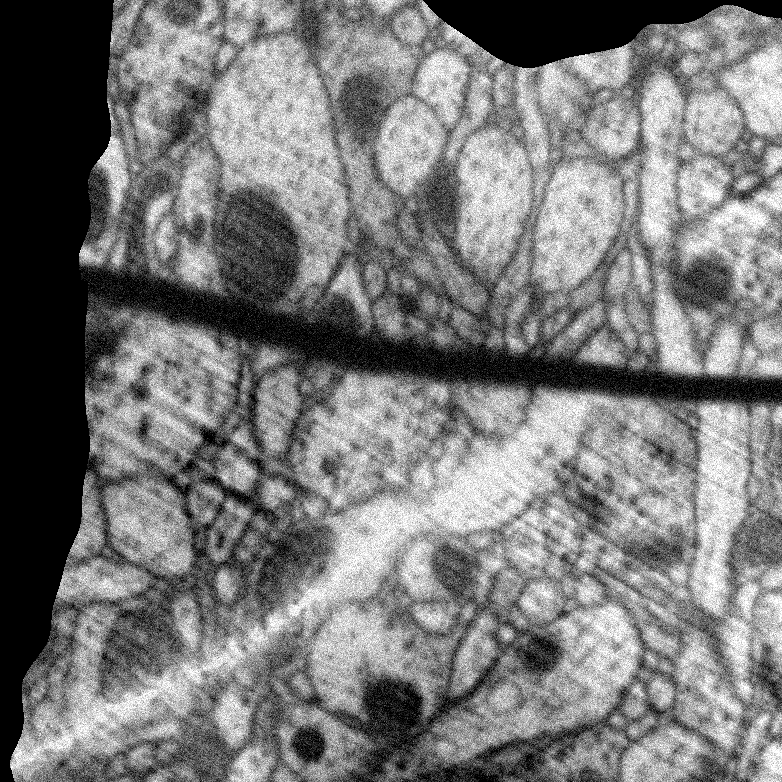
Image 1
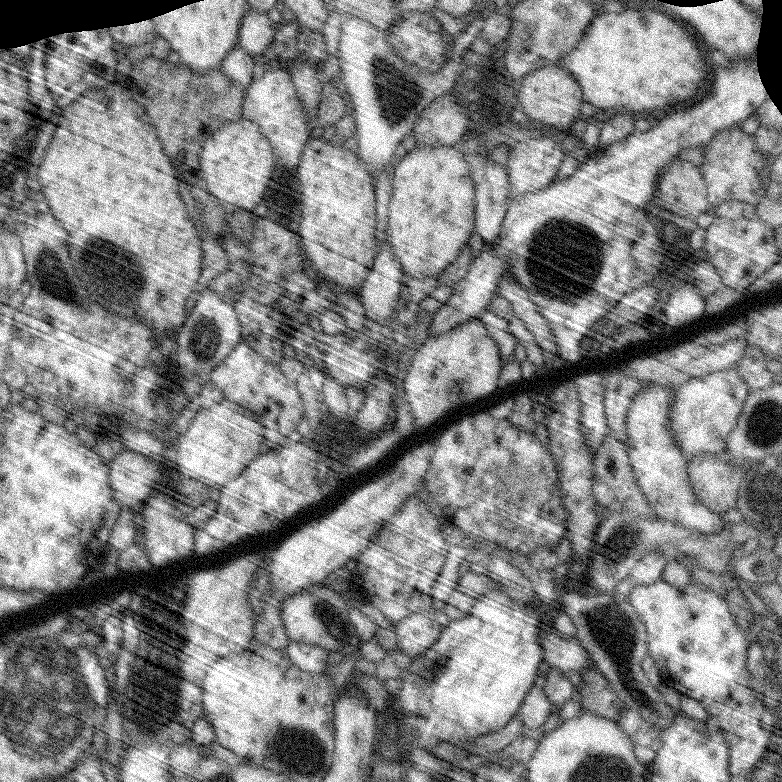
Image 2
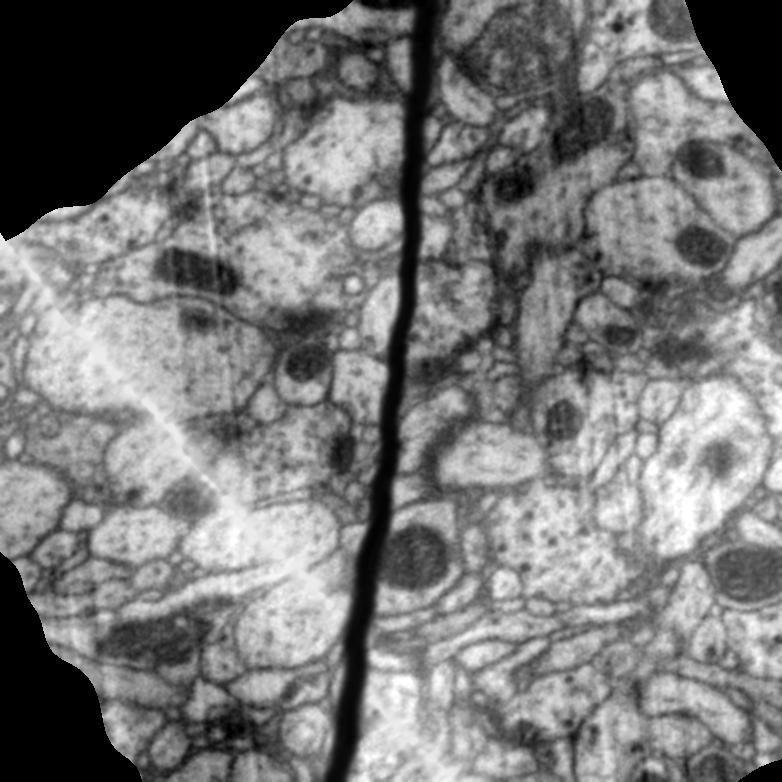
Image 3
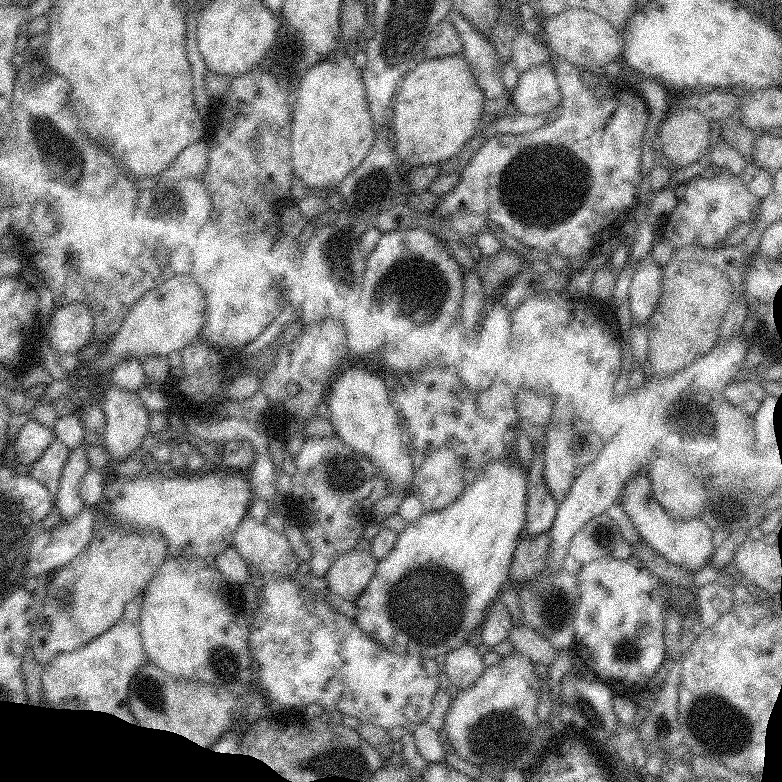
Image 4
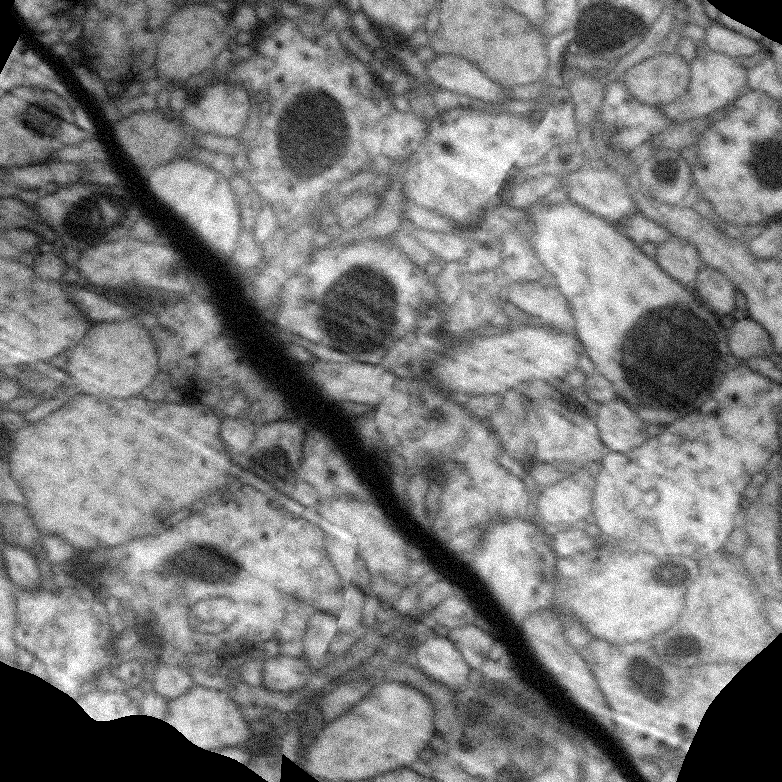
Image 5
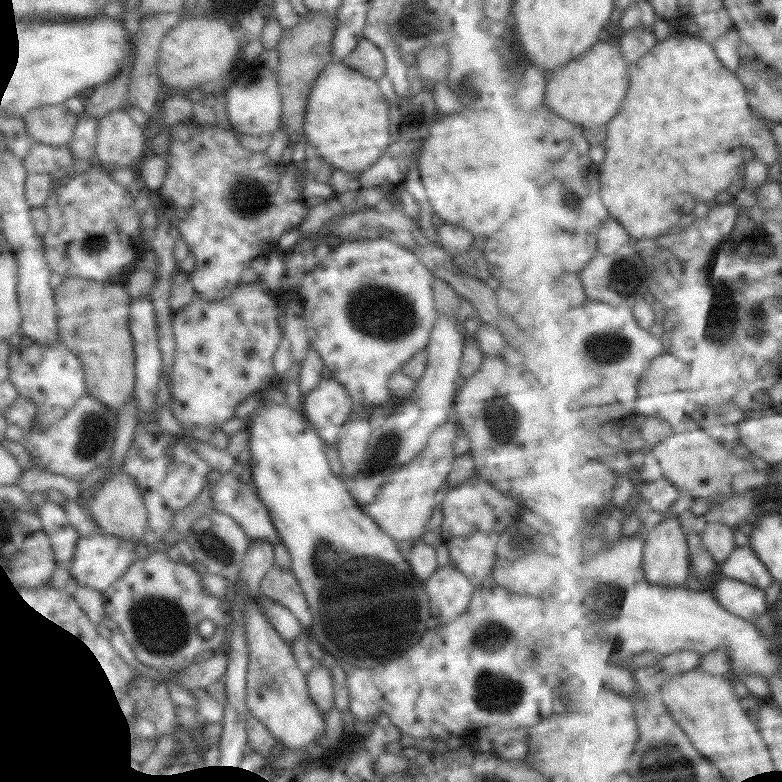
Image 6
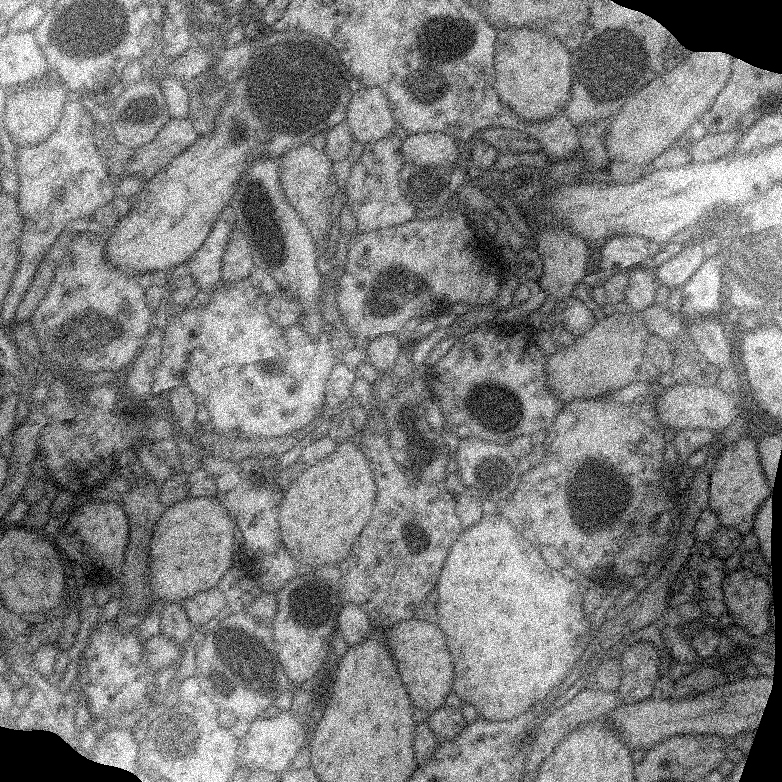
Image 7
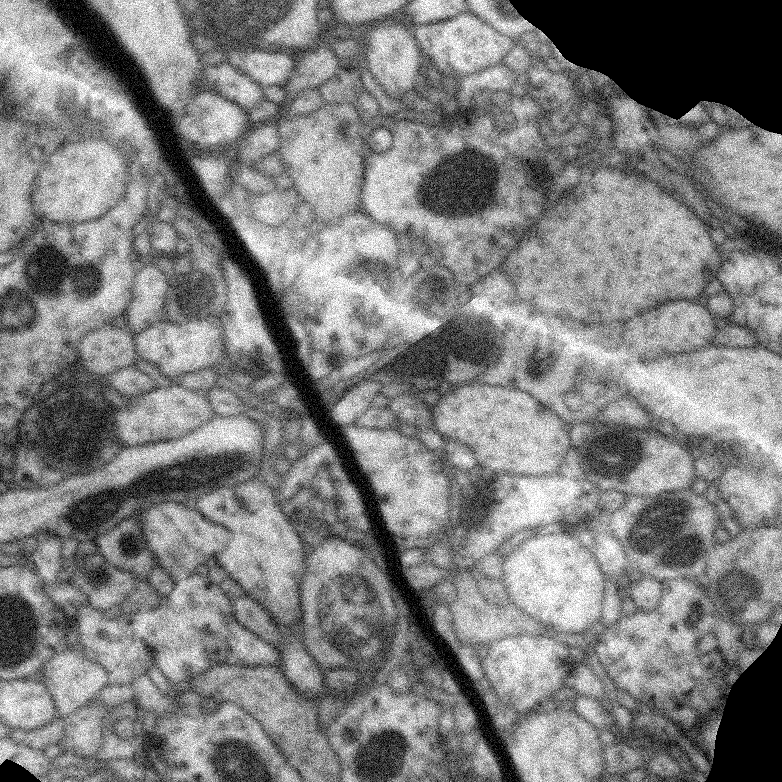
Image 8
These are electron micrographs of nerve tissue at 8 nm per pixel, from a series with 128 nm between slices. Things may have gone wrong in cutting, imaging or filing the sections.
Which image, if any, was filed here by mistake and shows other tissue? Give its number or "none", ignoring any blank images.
none

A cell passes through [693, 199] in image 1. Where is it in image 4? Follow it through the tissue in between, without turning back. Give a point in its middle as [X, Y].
[538, 91]

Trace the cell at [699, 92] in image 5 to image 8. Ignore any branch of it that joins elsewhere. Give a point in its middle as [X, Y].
[24, 704]

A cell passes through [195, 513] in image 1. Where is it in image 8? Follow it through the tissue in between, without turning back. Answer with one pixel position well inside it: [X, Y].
[270, 68]

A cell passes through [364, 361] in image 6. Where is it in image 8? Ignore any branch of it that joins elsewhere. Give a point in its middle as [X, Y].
[391, 484]

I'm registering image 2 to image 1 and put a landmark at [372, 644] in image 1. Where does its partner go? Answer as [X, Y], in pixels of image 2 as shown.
[258, 688]

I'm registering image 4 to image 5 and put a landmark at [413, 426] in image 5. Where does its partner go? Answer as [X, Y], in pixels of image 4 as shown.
[295, 381]

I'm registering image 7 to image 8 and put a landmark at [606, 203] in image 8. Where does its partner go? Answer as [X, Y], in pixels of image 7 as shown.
[552, 599]

